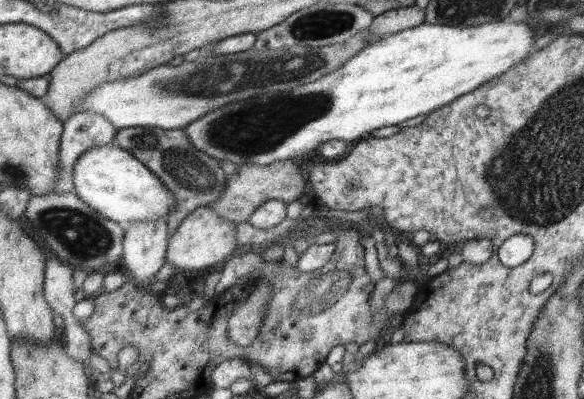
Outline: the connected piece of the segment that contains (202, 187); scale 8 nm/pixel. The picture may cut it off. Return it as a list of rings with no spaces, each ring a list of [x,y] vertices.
[[[153,126],[117,129],[113,142],[139,160],[173,194],[173,207],[167,212],[167,234],[174,232],[180,221],[196,207],[202,207],[220,196],[227,176],[218,161],[196,150],[186,140],[184,130],[162,130]]]

